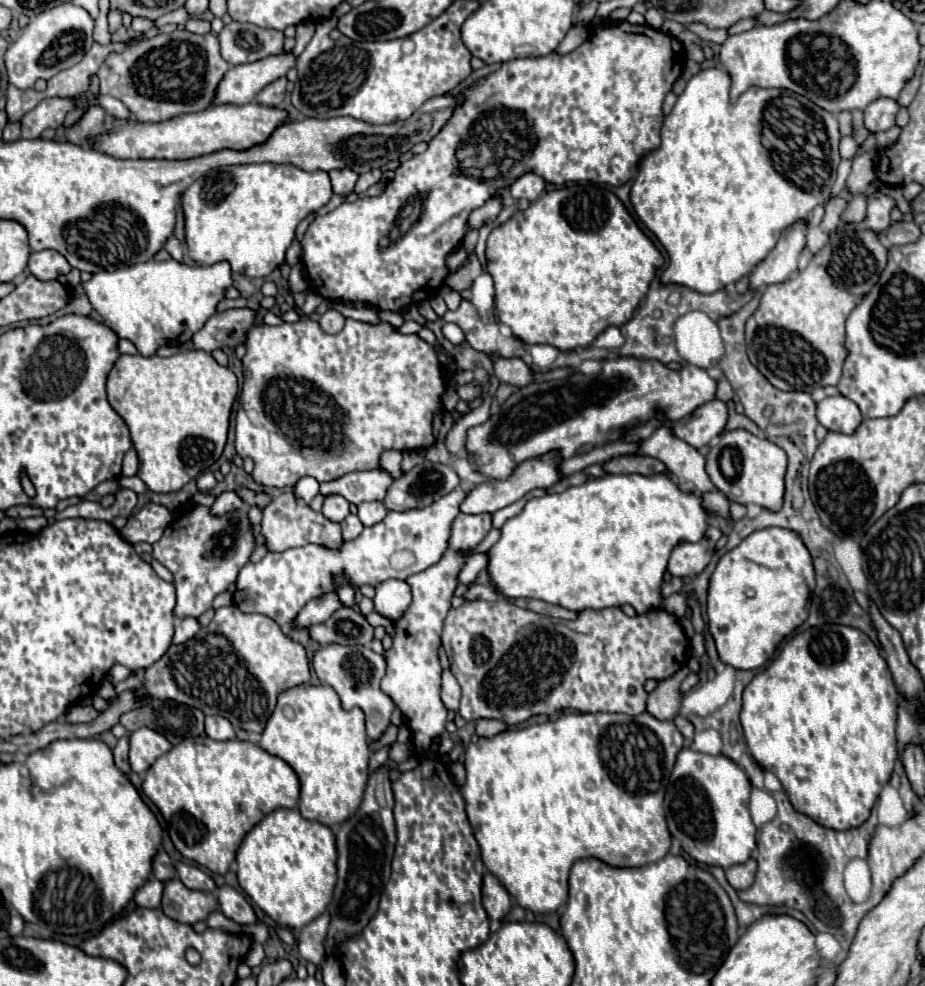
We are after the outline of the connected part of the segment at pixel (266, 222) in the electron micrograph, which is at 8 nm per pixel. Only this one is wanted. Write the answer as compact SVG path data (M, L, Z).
M245 164L213 168L197 178L183 194L185 248L197 264L227 260L233 272L265 278L283 260L295 238L297 224L333 196L329 174L305 172L283 164Z

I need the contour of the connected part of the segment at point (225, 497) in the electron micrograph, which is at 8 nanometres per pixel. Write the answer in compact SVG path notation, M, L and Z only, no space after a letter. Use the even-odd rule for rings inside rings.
M227 490L227 492L219 494L219 496L217 496L217 500L215 500L215 504L211 506L213 514L217 514L217 516L227 514L227 512L237 510L237 508L243 508L243 500L237 496L237 492L235 492L235 490Z

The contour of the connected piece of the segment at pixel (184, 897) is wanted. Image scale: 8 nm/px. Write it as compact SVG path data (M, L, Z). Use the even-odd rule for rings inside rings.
M173 878L165 884L161 910L183 924L195 924L205 920L213 910L217 910L217 896L211 892L189 890L179 878Z

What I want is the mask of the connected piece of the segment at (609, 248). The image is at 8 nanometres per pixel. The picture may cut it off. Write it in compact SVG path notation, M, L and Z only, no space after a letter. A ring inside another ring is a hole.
M577 182L561 190L551 190L543 194L539 200L535 200L527 210L517 212L513 218L509 218L503 226L495 228L487 240L487 272L495 280L495 308L497 316L503 324L507 324L517 338L521 338L525 344L551 344L563 352L575 350L575 348L587 348L605 328L609 326L623 326L627 318L635 312L639 302L649 290L651 280L655 278L657 268L663 266L663 256L651 242L651 238L639 228L635 218L627 212L623 202L603 184L593 184L593 182Z

